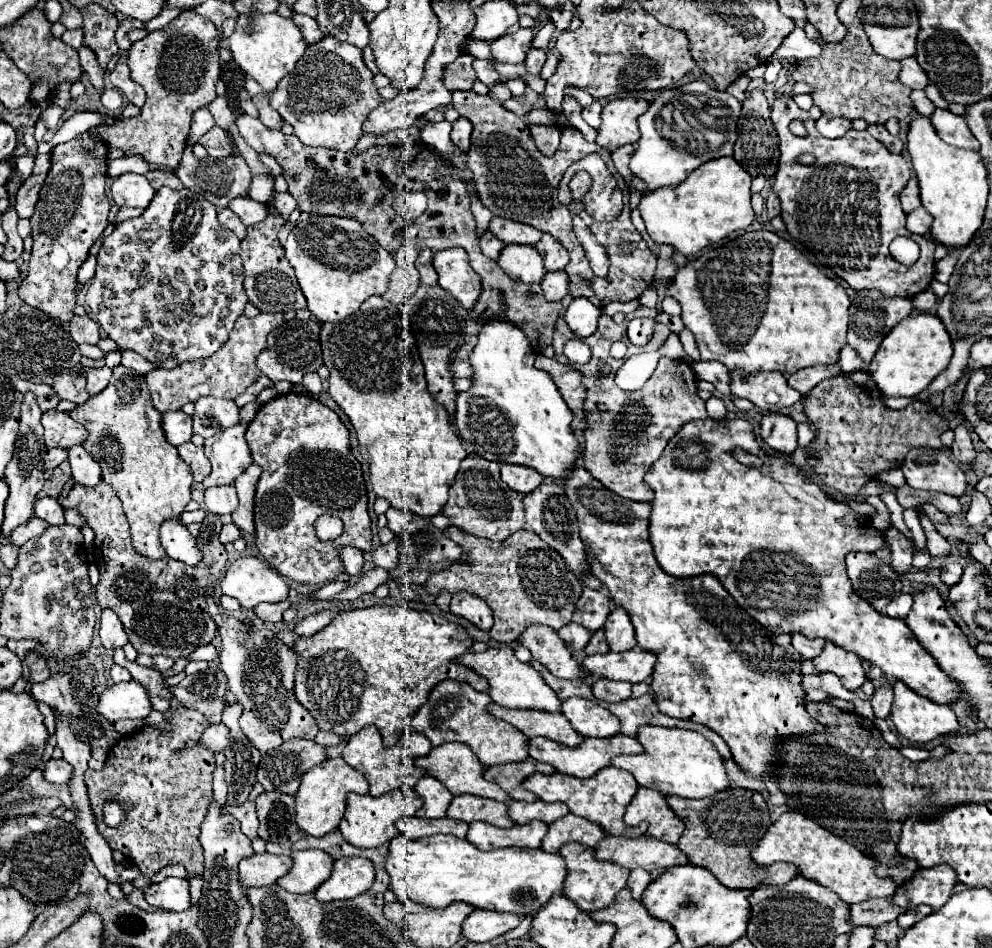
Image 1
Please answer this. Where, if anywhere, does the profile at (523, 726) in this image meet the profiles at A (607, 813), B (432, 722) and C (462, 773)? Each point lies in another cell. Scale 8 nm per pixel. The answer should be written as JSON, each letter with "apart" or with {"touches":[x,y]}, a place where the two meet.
{"A":"apart","B":{"touches":[505,721]},"C":"apart"}

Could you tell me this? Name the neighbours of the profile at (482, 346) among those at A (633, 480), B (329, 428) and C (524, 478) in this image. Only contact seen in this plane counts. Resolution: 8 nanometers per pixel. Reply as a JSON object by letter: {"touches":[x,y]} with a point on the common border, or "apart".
{"A":{"touches":[581,455]},"B":"apart","C":{"touches":[525,466]}}

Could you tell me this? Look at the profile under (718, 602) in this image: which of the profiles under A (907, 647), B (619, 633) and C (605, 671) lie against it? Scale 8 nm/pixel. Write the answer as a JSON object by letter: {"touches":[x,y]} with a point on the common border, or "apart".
{"A":{"touches":[706,573]},"B":{"touches":[630,621]},"C":{"touches":[652,653]}}

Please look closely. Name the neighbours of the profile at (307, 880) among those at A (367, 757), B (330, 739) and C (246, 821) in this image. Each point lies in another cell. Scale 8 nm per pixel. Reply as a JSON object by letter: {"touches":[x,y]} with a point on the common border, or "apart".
{"A":"apart","B":"apart","C":"apart"}

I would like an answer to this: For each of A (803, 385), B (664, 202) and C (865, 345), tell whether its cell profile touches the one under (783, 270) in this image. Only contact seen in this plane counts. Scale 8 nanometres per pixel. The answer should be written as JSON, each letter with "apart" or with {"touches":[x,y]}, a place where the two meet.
{"A":{"touches":[810,366]},"B":{"touches":[699,251]},"C":{"touches":[848,323]}}

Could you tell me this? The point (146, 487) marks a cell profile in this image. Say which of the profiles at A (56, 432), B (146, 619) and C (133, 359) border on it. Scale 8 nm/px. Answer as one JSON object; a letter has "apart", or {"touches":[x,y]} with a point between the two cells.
{"A":{"touches":[82,425]},"B":{"touches":[128,524]},"C":{"touches":[131,369]}}

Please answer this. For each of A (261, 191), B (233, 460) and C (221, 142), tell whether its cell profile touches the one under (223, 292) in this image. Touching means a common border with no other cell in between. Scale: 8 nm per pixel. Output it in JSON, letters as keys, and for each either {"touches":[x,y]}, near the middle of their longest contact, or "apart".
{"A":"apart","B":"apart","C":"apart"}

